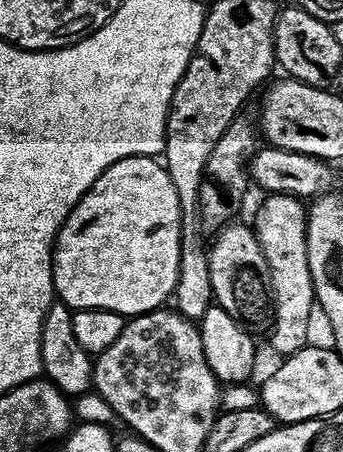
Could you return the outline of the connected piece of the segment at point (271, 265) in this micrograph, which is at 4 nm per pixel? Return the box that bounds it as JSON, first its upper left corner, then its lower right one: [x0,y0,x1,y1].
[252,193,316,355]

